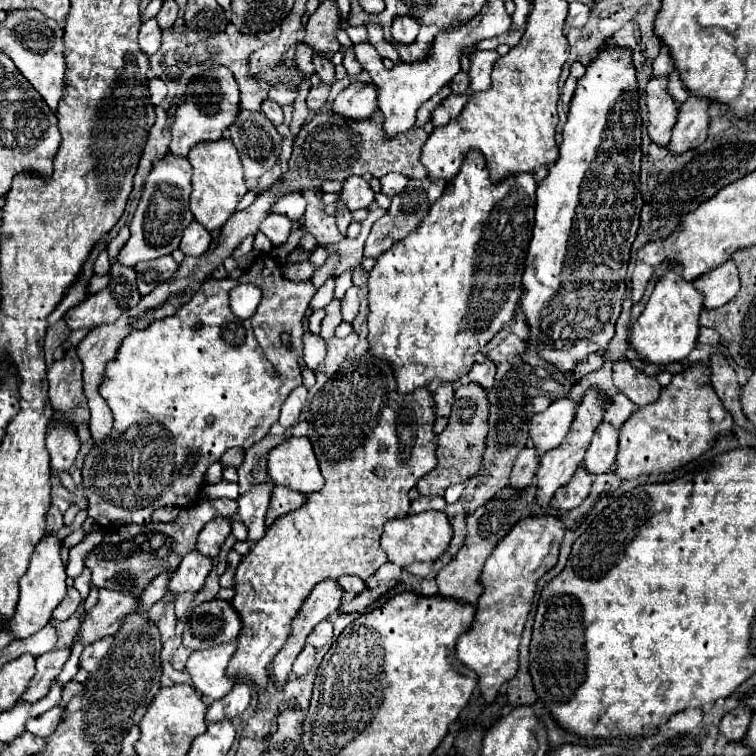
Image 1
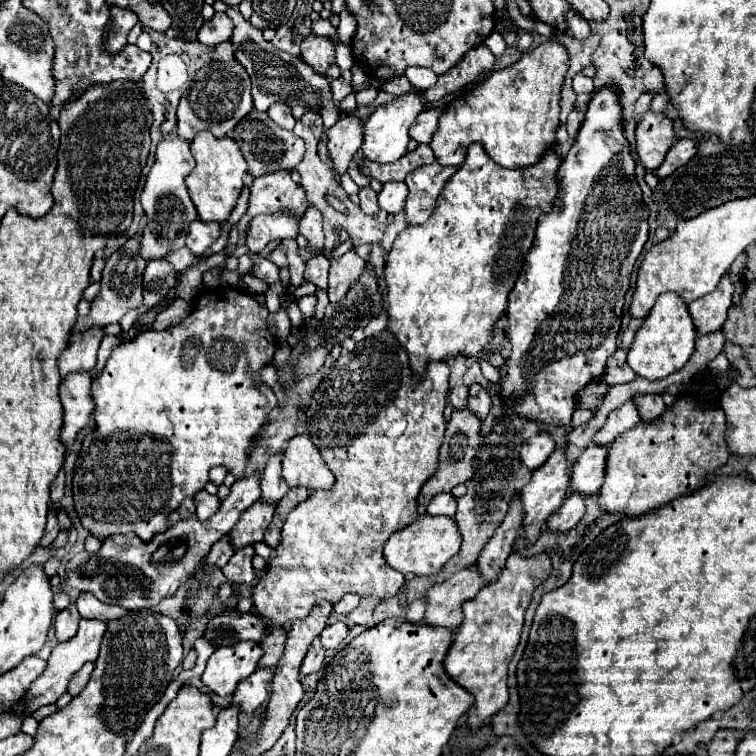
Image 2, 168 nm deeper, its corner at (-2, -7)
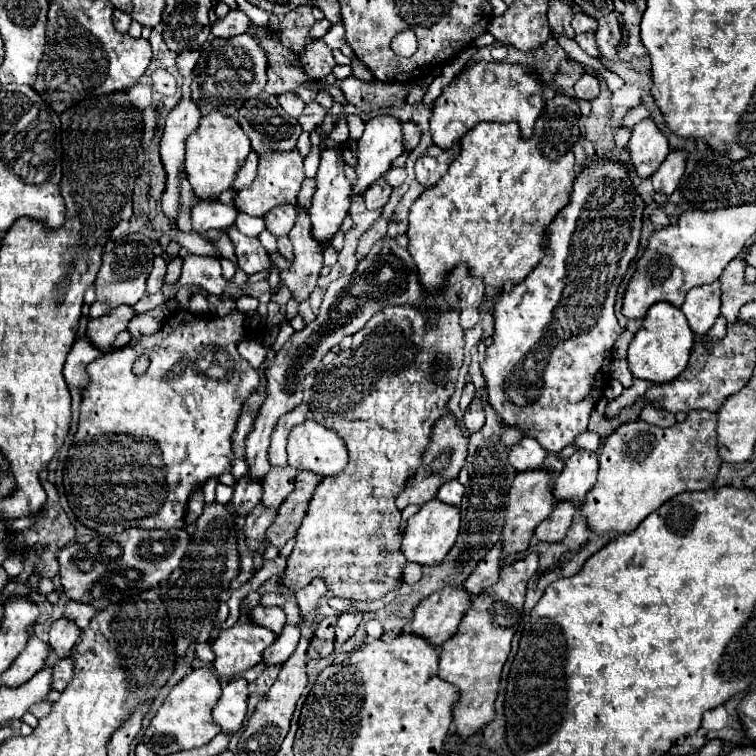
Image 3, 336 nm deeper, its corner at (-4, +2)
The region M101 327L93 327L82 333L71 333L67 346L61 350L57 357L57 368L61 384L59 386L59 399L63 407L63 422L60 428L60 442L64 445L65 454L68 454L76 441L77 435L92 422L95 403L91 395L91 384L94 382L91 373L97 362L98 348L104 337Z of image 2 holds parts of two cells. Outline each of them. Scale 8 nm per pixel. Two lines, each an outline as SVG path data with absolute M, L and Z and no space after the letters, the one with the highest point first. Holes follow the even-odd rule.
M93 327L82 333L71 333L67 346L57 357L57 368L61 381L70 373L93 372L97 362L98 348L104 337L101 327Z
M91 372L70 373L59 386L59 399L63 407L60 442L68 454L77 435L92 422L95 403L91 395Z

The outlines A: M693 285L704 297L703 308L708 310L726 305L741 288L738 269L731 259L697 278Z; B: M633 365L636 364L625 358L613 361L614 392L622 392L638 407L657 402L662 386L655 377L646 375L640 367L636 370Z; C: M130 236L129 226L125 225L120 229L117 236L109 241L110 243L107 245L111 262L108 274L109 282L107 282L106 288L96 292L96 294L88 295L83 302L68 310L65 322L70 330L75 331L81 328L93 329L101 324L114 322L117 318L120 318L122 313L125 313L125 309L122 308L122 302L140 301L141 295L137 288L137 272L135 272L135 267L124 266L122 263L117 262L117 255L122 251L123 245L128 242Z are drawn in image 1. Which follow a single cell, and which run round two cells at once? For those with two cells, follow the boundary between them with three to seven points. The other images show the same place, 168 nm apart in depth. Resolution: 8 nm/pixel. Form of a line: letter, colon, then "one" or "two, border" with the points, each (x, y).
A: one
B: one
C: one

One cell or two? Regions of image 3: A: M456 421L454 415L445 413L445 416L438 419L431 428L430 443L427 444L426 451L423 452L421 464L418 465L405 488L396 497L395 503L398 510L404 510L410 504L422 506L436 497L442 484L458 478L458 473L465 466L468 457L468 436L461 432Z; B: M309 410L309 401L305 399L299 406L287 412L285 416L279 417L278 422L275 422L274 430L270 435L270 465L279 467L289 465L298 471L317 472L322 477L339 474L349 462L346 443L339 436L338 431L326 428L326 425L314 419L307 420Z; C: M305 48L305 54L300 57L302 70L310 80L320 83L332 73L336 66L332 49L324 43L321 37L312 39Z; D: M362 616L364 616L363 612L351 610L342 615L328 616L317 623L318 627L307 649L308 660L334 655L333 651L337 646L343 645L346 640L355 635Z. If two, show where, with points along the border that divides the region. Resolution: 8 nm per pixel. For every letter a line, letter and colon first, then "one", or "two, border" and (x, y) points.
A: one
B: two, border (306, 419), (298, 423), (287, 435), (286, 461), (288, 464)
C: one
D: two, border (338, 616), (334, 628), (334, 642), (336, 646)

